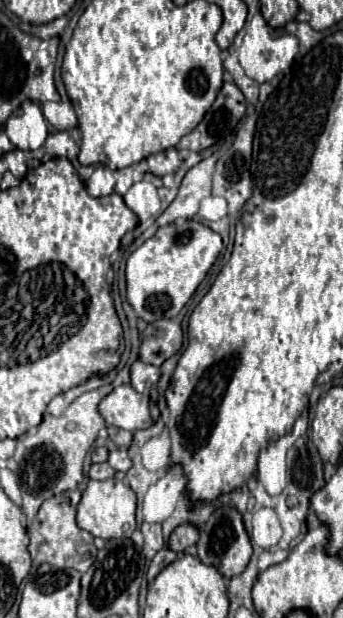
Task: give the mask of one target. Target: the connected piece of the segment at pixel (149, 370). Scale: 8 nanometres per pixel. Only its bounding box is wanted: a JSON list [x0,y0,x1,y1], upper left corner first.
[131,361,161,393]

